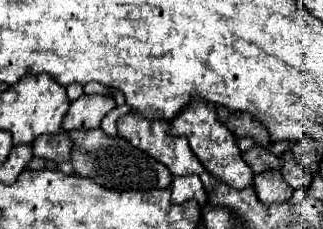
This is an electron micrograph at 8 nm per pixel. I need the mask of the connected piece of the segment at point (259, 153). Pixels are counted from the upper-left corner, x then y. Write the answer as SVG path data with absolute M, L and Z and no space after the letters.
M253 146L251 150L243 152L243 160L251 166L255 174L265 170L281 170L281 158L277 158L275 154L271 154L269 150L261 146Z

